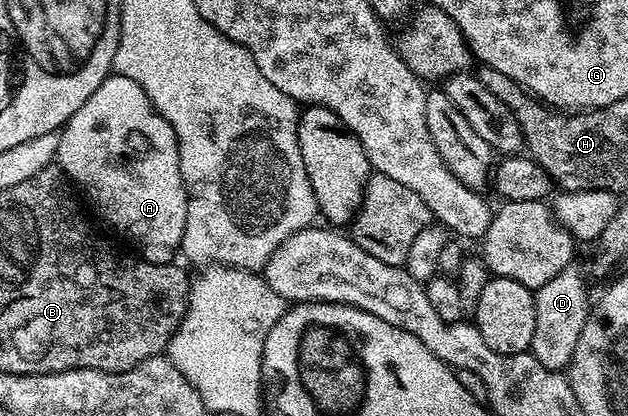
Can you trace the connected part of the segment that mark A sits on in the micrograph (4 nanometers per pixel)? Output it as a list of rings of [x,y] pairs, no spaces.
[[[115,72],[108,75],[106,80],[102,80],[102,84],[98,84],[98,88],[94,92],[94,96],[90,96],[90,100],[86,100],[86,104],[82,104],[82,108],[78,108],[78,112],[74,112],[74,116],[70,116],[70,120],[65,122],[59,131],[60,139],[58,140],[58,150],[56,162],[59,169],[68,175],[69,179],[75,185],[80,185],[84,189],[86,197],[92,201],[92,206],[117,230],[120,234],[128,234],[130,241],[136,245],[135,253],[143,258],[146,262],[154,264],[169,265],[173,261],[172,258],[178,254],[180,245],[182,244],[182,236],[186,228],[186,208],[188,207],[188,193],[184,187],[182,180],[182,168],[180,167],[180,157],[178,156],[178,140],[174,136],[174,128],[170,128],[170,124],[161,114],[156,111],[154,104],[150,104],[150,100],[146,96],[146,92],[142,92],[142,88],[138,84],[134,84],[134,80],[130,80],[126,76]]]

